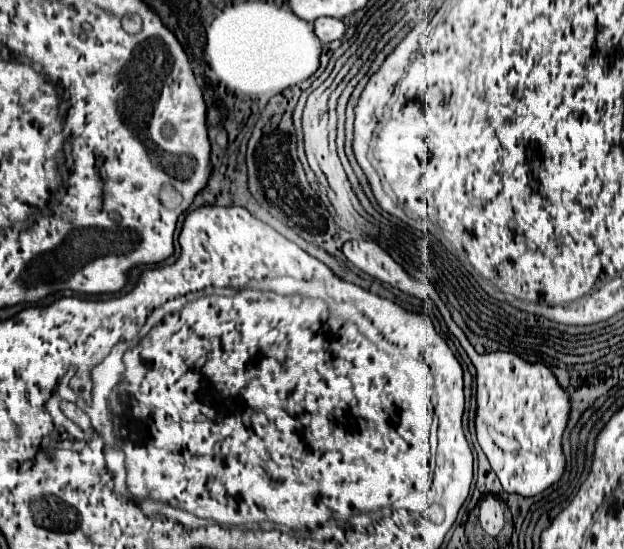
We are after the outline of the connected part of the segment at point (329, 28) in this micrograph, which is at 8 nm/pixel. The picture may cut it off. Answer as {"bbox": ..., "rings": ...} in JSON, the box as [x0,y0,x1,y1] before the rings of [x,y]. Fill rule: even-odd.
{"bbox":[314,18,344,44],"rings":[[[318,18],[314,22],[314,32],[322,44],[340,40],[344,36],[344,22],[338,18]]]}

